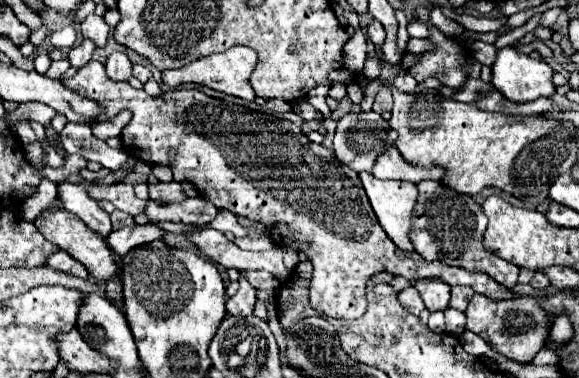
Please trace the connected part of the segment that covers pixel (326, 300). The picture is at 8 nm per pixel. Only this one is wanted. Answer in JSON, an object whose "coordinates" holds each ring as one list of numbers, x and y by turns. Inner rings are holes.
{"coordinates":[[95,60,77,70,73,78,63,80,63,84,79,92,81,96,95,100,103,108,103,114,97,120,111,120,125,108,133,112,131,122,123,128,123,150,129,156,141,158,143,162,169,166,177,182,191,182,197,190,201,190,199,196,211,200,219,210,227,208,235,216,265,222,271,226,269,236,277,246,289,246,295,252,307,252,309,260,315,266,313,286,309,288,311,306,327,318,353,320,363,316,363,312,367,310,365,284,377,272,391,272,393,276,403,276,409,282,439,278,449,286,471,286,477,294,489,296,491,300,517,298,517,294,503,288,483,272,467,272,463,268,445,266,439,260,427,262,417,252,403,252,395,248,395,244,387,240,383,228,379,228,377,216,367,200,367,194,363,192,359,174,339,162,335,154,329,152,323,144,311,142,299,130,299,126,289,120,255,112,245,106,229,104,225,100,211,98,199,90,169,90,159,98,151,98,145,90,137,90,129,82,115,82,107,78,105,64],[173,150,177,152,175,158,169,156,169,152]]}

